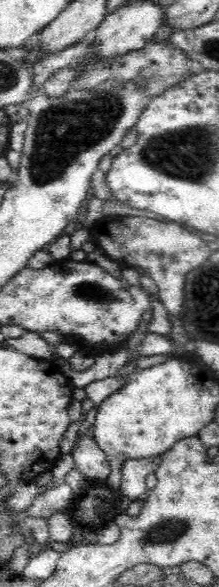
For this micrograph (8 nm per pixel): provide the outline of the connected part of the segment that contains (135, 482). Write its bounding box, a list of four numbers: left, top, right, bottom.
[119,455,161,500]

